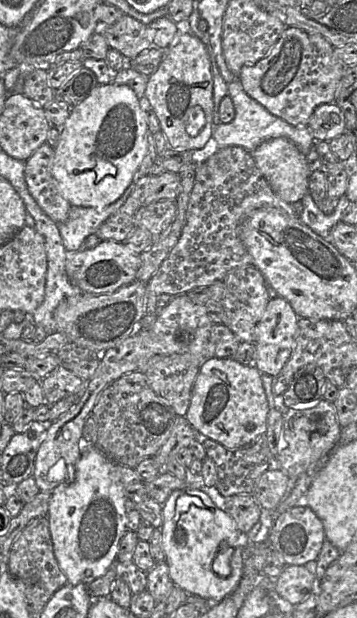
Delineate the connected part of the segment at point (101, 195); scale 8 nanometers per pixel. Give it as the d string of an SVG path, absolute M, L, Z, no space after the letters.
M100 84L70 110L54 149L52 176L61 196L73 207L103 209L131 184L147 150L147 113L127 85Z

